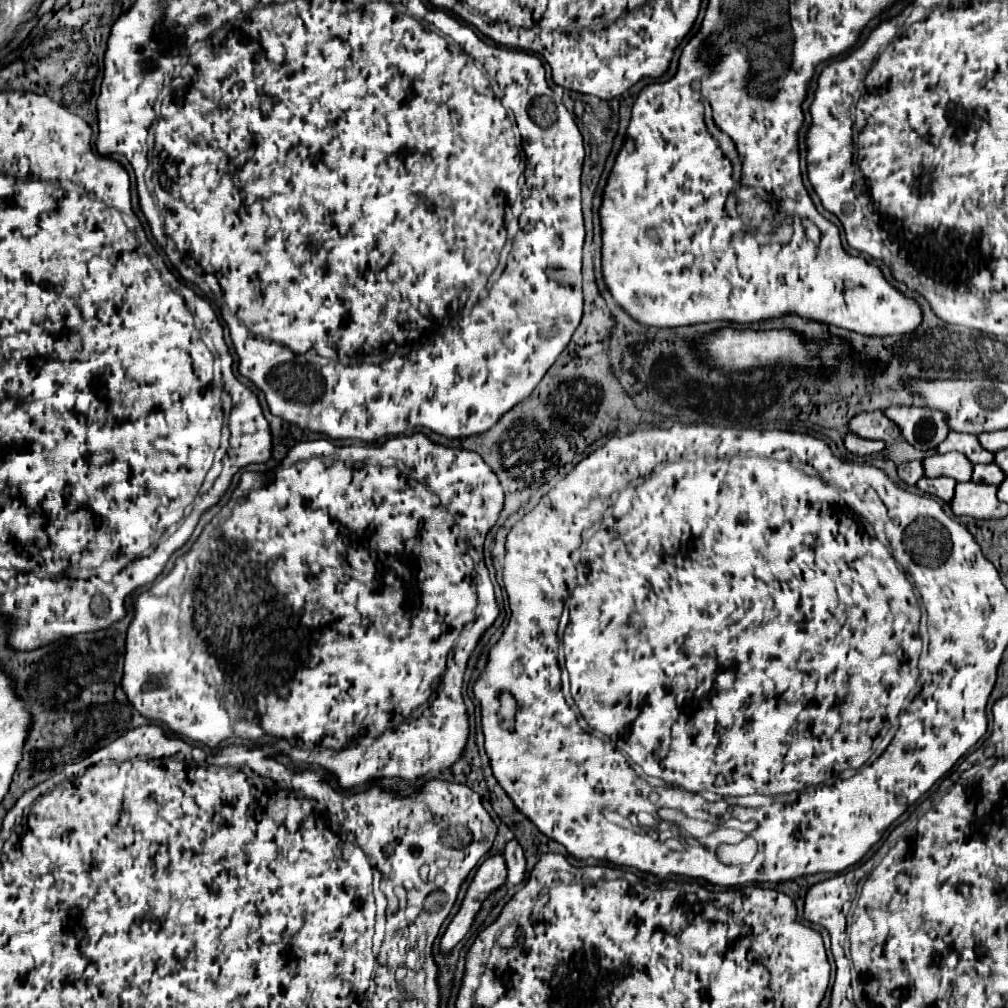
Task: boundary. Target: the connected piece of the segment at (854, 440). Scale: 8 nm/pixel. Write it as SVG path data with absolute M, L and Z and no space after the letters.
M846 434L844 436L844 448L856 456L866 456L866 454L874 454L874 452L884 450L884 442L866 440L866 438L860 438L854 434Z

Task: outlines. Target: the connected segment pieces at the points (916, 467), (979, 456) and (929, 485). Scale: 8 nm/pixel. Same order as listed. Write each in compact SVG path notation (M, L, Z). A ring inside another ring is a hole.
M918 460L898 466L898 478L902 482L906 482L908 486L914 486L922 476L924 476L924 470L922 470L922 462L918 462Z
M948 432L948 438L936 446L936 452L964 452L972 464L988 464L992 462L992 452L984 450L976 436L964 432Z
M922 478L916 486L926 494L932 494L944 502L950 502L954 496L956 480L952 480L952 478Z

